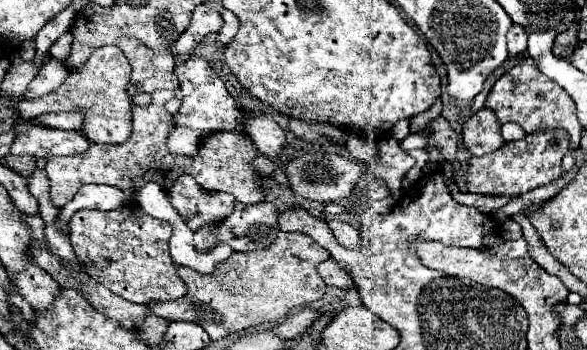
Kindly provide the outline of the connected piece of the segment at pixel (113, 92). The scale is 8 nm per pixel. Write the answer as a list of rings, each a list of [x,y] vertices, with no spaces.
[[[114,45],[98,47],[92,51],[88,61],[82,65],[82,69],[68,71],[64,85],[60,85],[54,93],[42,95],[38,99],[22,99],[18,105],[18,115],[22,119],[32,119],[32,117],[38,117],[38,115],[50,113],[50,111],[74,111],[74,109],[78,109],[84,115],[84,125],[82,125],[80,133],[88,141],[92,141],[92,143],[124,143],[132,131],[132,97],[128,95],[130,73],[132,73],[132,67],[118,47],[114,47]]]

